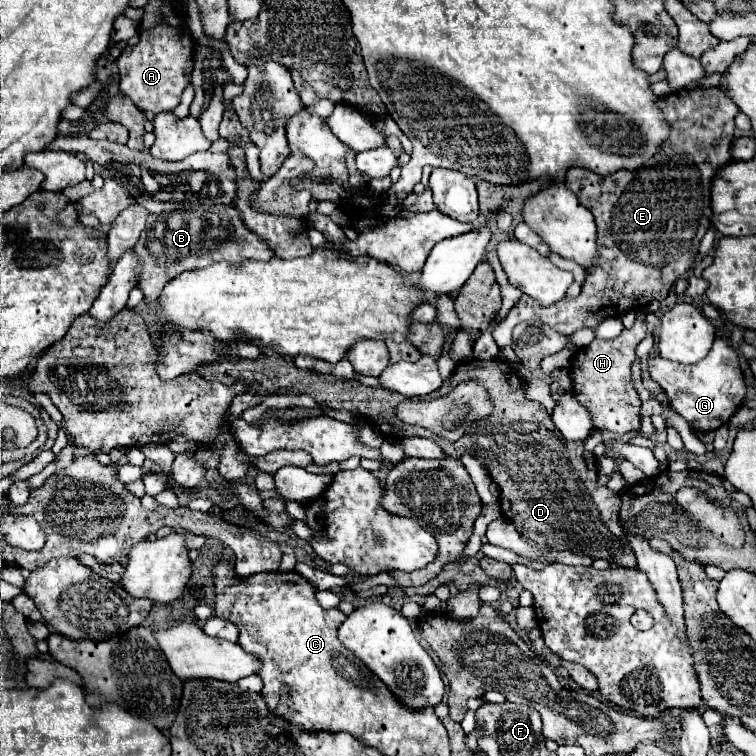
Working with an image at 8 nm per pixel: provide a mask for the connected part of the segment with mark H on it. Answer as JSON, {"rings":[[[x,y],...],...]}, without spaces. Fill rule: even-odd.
{"rings":[[[638,328],[622,330],[622,334],[618,338],[612,338],[612,340],[592,340],[586,348],[580,348],[572,356],[570,368],[572,368],[572,374],[574,374],[576,398],[578,398],[578,402],[582,406],[586,406],[590,410],[594,428],[598,428],[598,430],[608,430],[612,434],[620,434],[622,436],[622,434],[628,434],[628,432],[634,432],[634,430],[640,428],[640,398],[638,398],[638,392],[632,386],[630,366],[632,366],[632,362],[636,358],[634,350],[640,344],[642,336],[644,336],[642,330],[638,330]]]}

